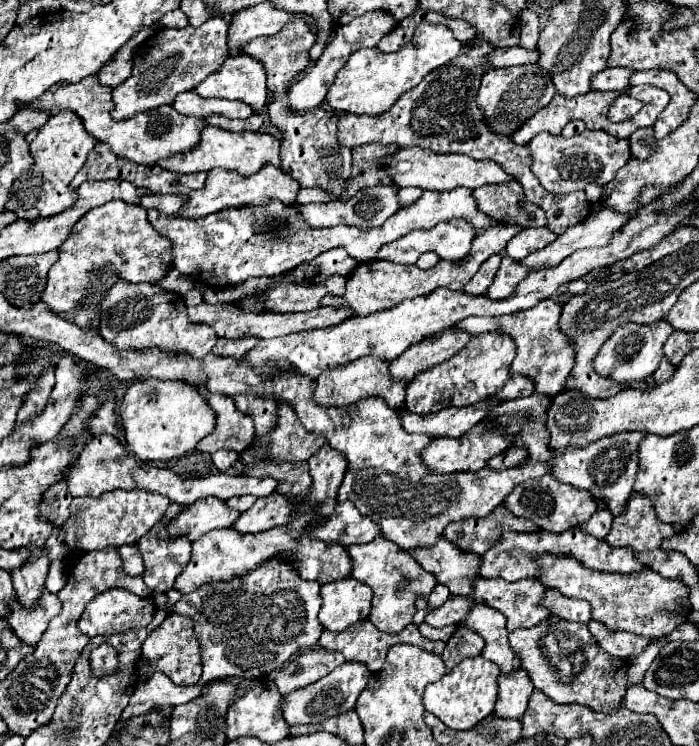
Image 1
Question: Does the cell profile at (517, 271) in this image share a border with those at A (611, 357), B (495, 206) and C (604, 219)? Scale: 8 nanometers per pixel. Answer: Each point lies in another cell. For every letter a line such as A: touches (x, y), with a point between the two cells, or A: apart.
A: apart
B: apart
C: touches (524, 265)

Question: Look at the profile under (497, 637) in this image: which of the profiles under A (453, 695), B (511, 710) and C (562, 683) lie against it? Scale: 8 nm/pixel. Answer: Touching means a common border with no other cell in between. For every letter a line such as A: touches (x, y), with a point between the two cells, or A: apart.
A: touches (492, 661)
B: touches (511, 673)
C: touches (513, 650)

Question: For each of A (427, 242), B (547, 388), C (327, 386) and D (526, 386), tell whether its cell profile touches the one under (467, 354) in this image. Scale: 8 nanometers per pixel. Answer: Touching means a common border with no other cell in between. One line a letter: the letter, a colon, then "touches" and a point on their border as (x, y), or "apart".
A: apart
B: touches (509, 336)
C: touches (405, 395)
D: touches (503, 385)

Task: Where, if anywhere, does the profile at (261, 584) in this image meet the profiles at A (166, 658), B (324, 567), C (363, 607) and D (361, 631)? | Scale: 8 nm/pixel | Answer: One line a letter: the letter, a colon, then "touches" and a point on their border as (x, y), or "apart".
A: touches (196, 635)
B: touches (254, 570)
C: touches (320, 608)
D: touches (319, 637)

